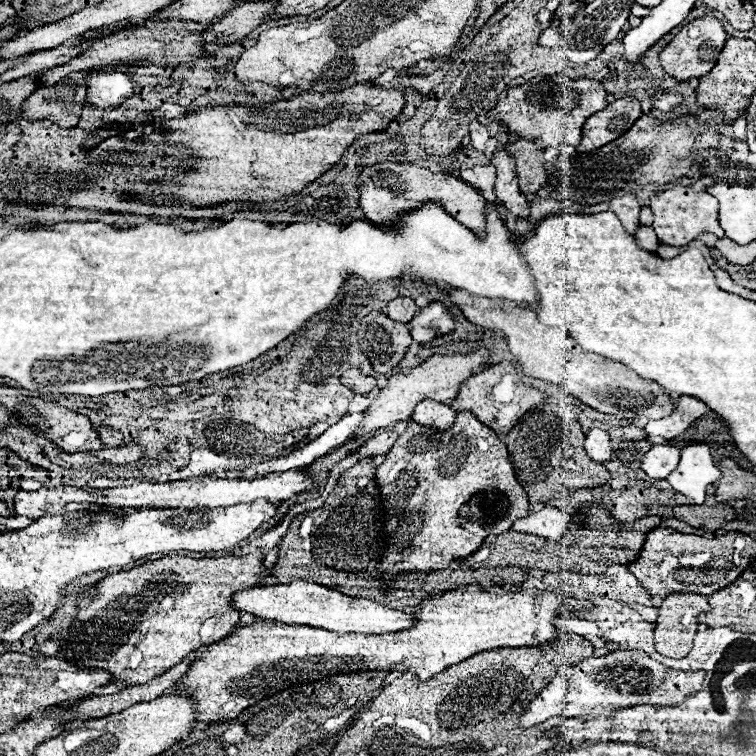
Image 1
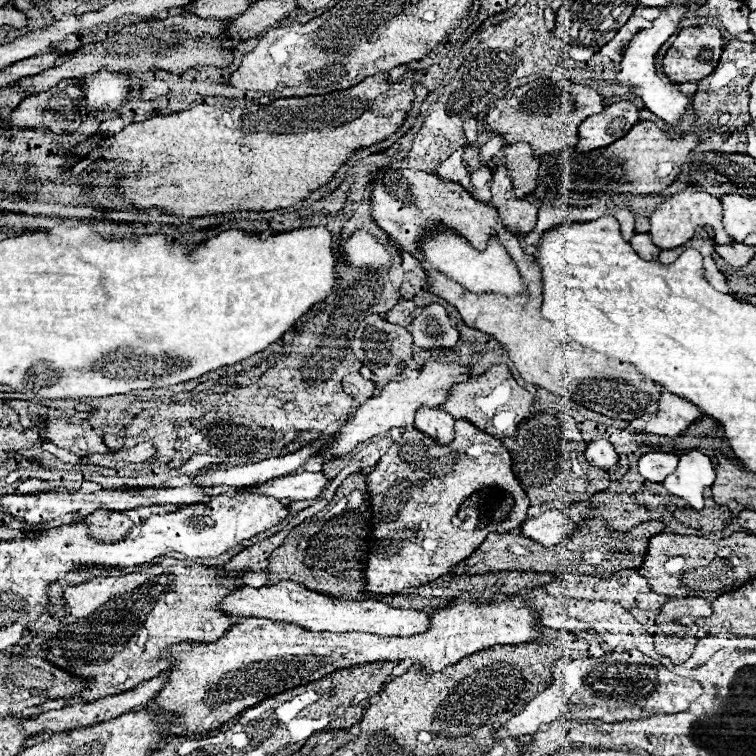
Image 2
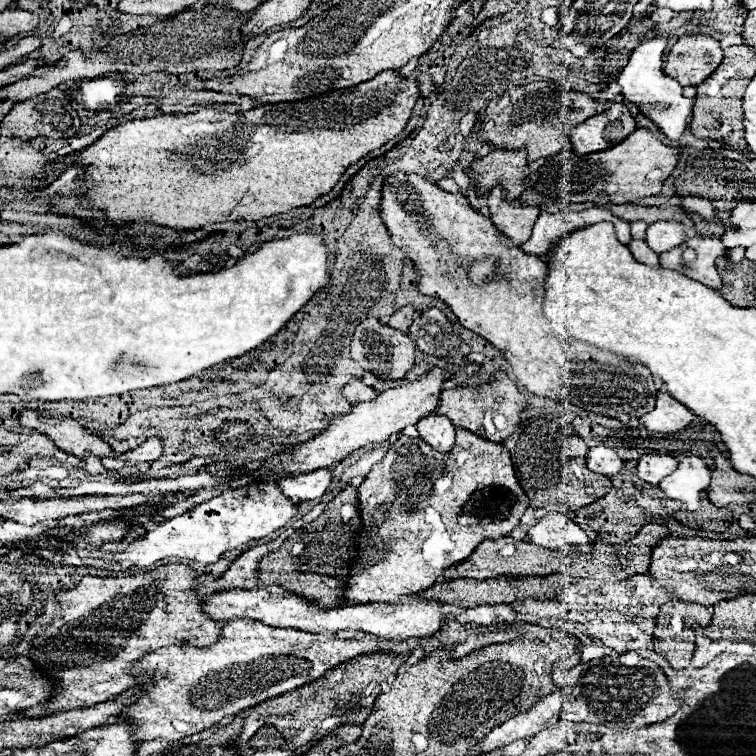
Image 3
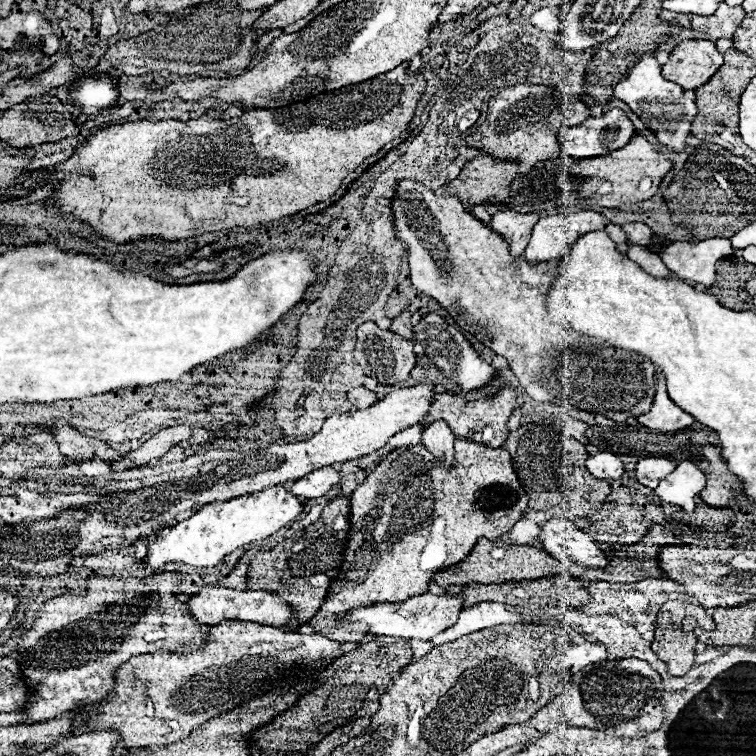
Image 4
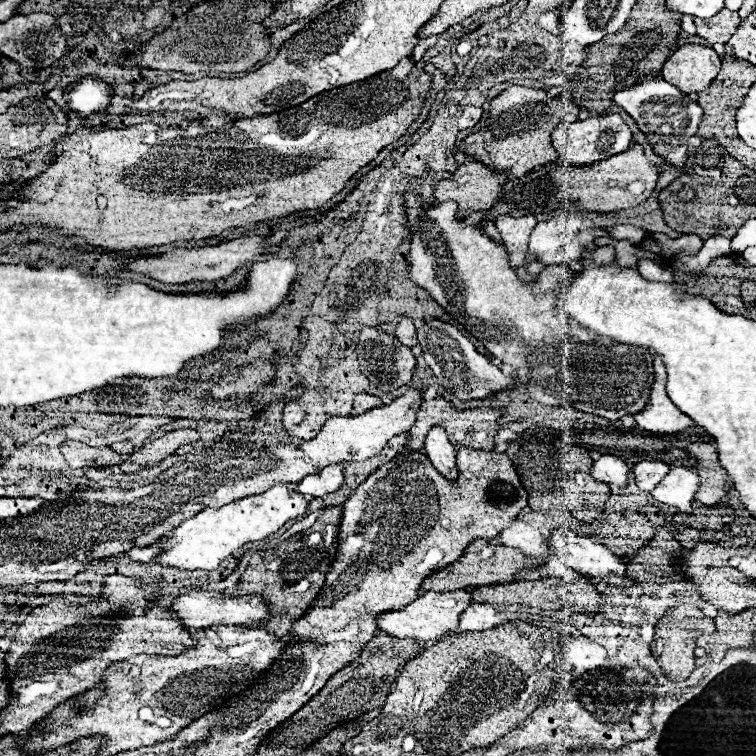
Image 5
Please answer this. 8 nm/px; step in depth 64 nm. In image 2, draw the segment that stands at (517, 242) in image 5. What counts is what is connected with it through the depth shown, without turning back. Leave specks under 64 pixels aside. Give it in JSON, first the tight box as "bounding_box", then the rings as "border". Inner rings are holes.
{"bounding_box":[492,164,536,236],"border":[[[502,164],[496,166],[492,176],[492,206],[498,210],[504,226],[516,236],[536,224],[536,206],[514,196],[512,178],[508,176],[508,168]]]}

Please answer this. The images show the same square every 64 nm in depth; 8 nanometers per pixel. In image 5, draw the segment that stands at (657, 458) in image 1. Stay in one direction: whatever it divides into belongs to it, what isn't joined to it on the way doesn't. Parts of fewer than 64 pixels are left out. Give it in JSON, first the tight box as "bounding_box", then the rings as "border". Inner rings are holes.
{"bounding_box":[634,460,670,490],"border":[[[642,460],[634,466],[634,476],[636,476],[636,484],[640,490],[654,490],[654,486],[658,486],[658,482],[670,472],[670,466],[662,460]]]}

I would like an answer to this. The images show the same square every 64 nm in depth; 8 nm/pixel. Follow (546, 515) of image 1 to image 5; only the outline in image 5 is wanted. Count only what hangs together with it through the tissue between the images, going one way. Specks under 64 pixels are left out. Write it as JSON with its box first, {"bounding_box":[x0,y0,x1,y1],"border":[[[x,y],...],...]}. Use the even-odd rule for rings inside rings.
{"bounding_box":[550,524,632,586],"border":[[[568,524],[554,528],[550,536],[552,556],[568,558],[566,564],[580,572],[582,576],[598,578],[598,582],[610,586],[630,586],[632,580],[626,578],[626,568],[616,554],[612,554],[606,546],[598,544],[594,538],[578,536]]]}

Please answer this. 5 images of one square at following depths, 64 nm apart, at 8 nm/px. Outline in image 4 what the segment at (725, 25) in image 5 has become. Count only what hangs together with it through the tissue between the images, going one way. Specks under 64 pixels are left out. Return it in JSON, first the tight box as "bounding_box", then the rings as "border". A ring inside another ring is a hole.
{"bounding_box":[690,2,745,40],"border":[[[720,2],[718,10],[712,16],[692,16],[690,22],[694,30],[706,32],[710,40],[720,40],[732,38],[745,15],[741,6],[732,8],[726,2]]]}

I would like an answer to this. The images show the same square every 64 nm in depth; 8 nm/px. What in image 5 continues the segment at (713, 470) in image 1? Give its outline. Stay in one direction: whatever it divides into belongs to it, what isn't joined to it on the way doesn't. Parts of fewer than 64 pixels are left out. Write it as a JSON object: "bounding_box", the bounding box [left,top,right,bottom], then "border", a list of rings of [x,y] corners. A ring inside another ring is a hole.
{"bounding_box":[650,466,700,512],"border":[[[674,466],[670,474],[650,492],[658,502],[676,506],[680,512],[690,512],[694,494],[700,486],[700,476],[688,466]]]}

